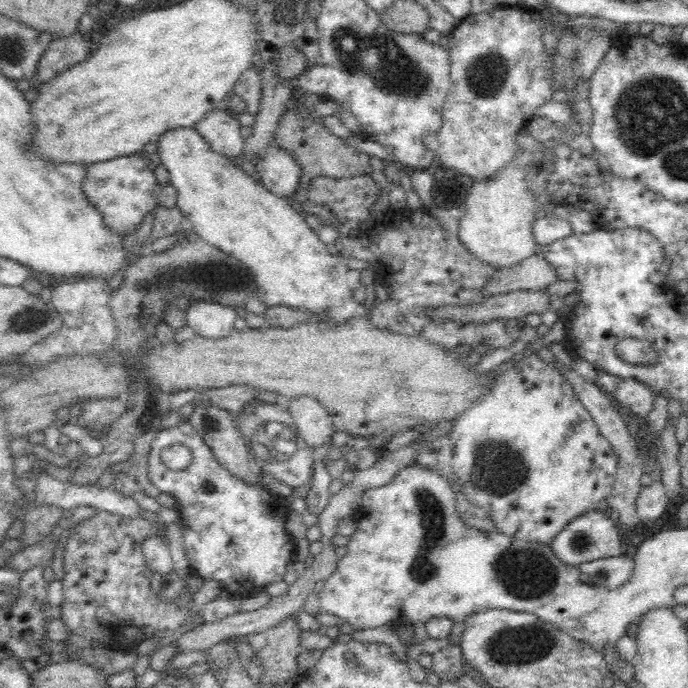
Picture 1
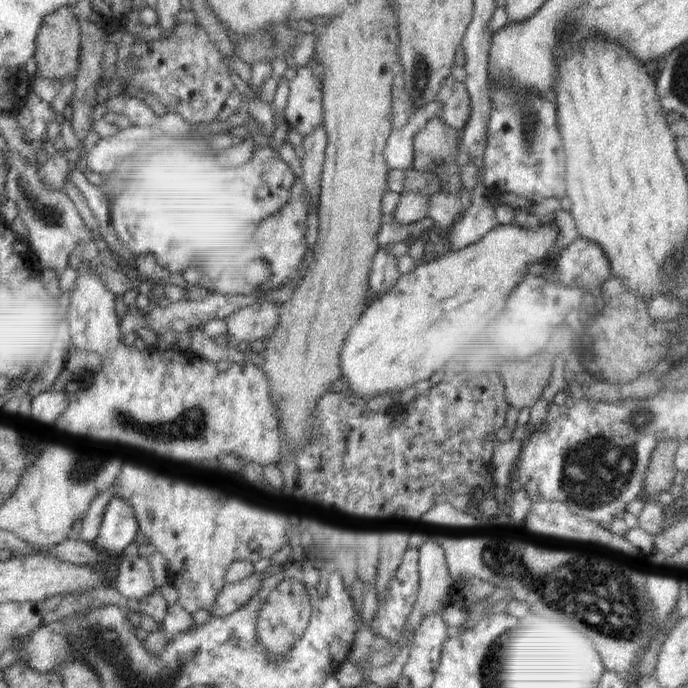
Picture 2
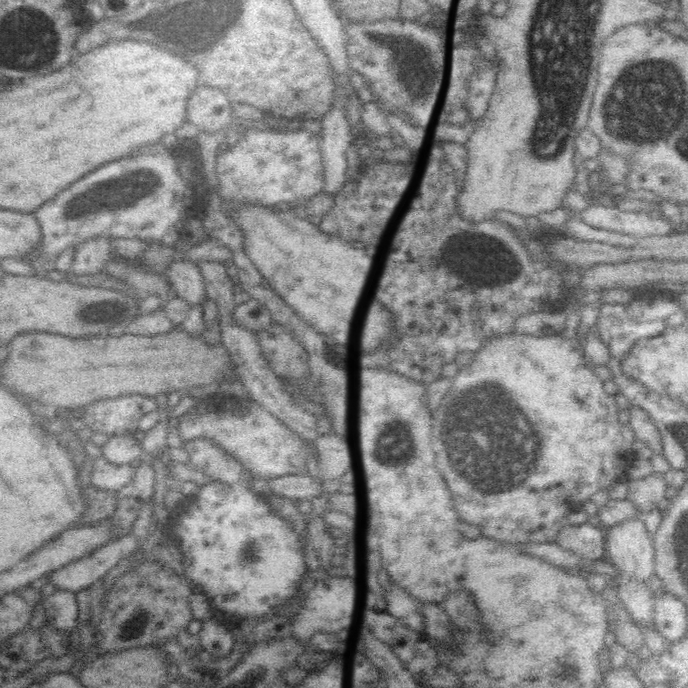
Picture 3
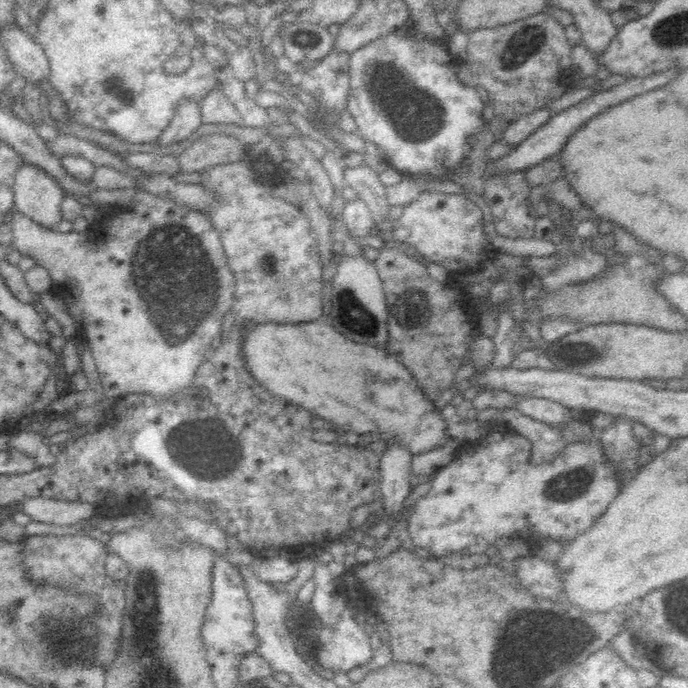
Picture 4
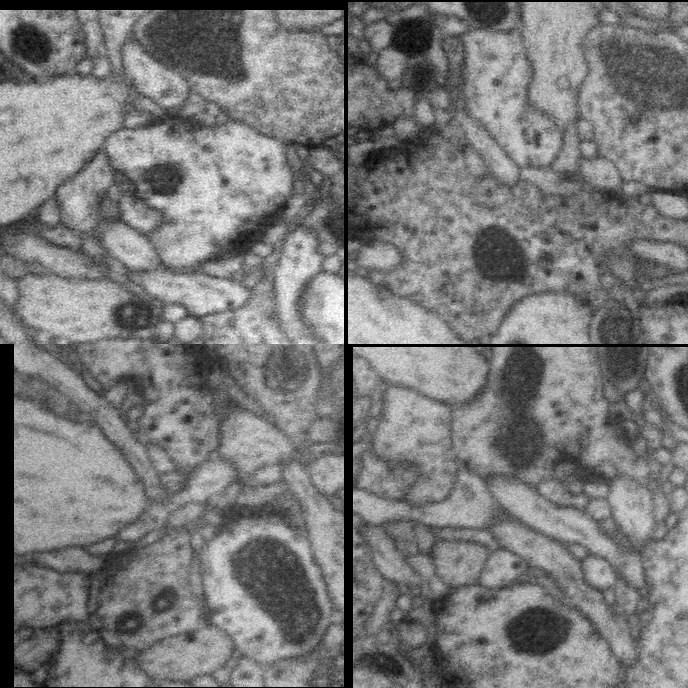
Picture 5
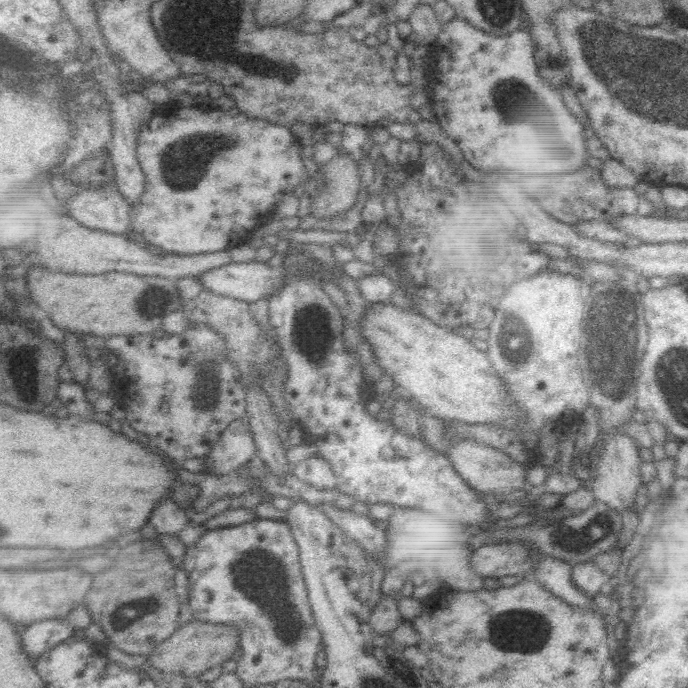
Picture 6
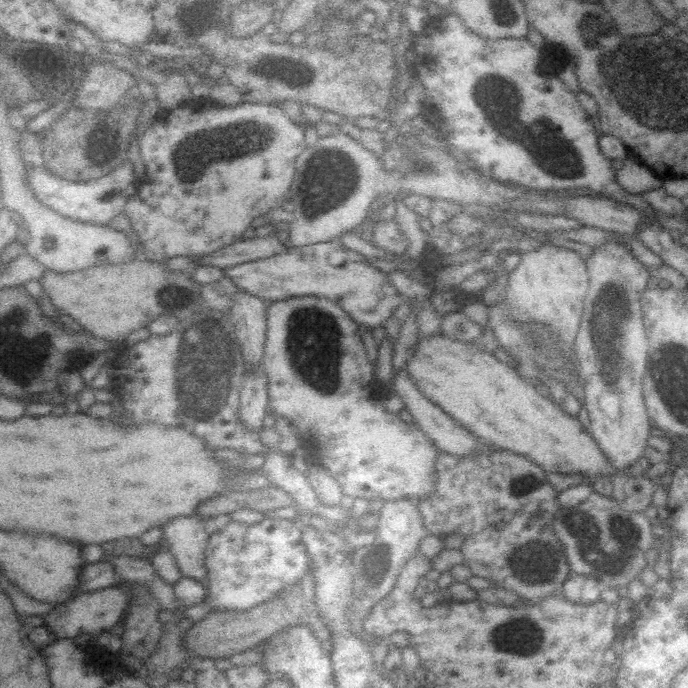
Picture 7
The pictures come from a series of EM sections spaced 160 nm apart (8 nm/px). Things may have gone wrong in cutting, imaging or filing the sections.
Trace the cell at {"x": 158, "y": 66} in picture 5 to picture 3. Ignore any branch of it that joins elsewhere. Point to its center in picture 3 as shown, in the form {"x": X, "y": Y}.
{"x": 209, "y": 109}

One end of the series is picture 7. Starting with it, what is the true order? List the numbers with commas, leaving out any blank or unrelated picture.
7, 6, 5, 4, 3, 2, 1

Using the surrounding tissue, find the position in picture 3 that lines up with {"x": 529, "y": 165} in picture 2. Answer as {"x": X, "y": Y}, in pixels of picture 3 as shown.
{"x": 138, "y": 194}

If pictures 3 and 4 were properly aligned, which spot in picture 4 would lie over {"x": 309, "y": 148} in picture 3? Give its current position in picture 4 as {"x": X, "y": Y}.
{"x": 416, "y": 535}

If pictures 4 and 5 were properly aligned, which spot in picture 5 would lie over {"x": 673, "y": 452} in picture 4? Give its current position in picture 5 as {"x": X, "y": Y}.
{"x": 30, "y": 207}

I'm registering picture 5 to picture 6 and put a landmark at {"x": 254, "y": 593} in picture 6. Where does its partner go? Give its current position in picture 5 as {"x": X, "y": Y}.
{"x": 267, "y": 591}

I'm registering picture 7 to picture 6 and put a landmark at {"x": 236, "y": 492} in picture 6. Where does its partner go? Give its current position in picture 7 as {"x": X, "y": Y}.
{"x": 236, "y": 492}

